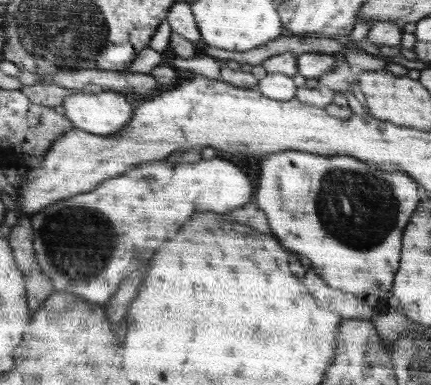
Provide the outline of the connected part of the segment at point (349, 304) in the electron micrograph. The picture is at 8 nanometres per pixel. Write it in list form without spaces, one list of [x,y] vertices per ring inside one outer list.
[[[313,269],[306,271],[302,282],[319,306],[337,311],[346,319],[369,319],[376,309],[355,294],[332,289]]]

